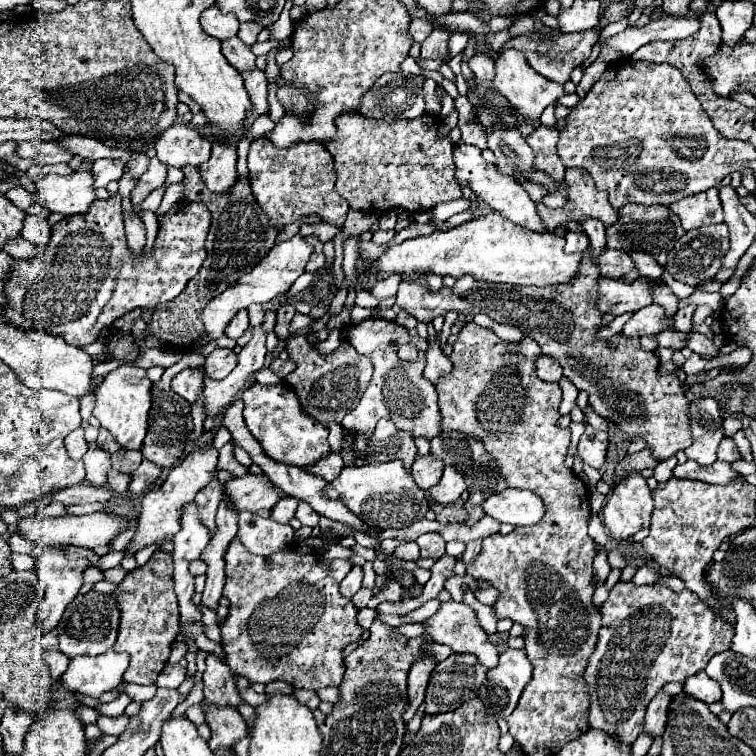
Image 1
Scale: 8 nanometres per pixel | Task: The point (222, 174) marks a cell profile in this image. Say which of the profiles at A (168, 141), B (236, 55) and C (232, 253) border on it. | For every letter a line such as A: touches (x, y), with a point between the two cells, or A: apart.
A: touches (210, 154)
B: apart
C: touches (209, 189)

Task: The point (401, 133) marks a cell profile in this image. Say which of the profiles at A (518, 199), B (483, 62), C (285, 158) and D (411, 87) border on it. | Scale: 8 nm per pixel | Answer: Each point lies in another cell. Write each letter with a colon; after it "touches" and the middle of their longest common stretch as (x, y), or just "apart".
A: touches (454, 167)
B: apart
C: touches (336, 177)
D: touches (389, 119)

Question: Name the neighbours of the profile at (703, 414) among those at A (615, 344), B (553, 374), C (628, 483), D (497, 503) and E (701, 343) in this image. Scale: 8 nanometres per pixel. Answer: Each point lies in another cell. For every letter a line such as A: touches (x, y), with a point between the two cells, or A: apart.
A: touches (688, 426)
B: apart
C: apart
D: apart
E: apart

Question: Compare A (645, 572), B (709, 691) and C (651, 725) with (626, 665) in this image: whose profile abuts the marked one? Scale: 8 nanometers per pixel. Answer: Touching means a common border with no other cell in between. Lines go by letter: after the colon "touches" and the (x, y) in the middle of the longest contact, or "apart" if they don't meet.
A: touches (643, 584)
B: touches (693, 674)
C: touches (646, 708)

